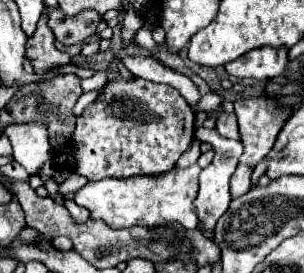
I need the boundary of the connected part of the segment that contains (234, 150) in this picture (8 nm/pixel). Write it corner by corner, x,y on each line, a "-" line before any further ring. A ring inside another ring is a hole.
199,127
195,131
195,137
197,139
203,139
207,141
213,151
215,151
215,157
213,157
213,163
209,167
205,167
199,175
199,193
197,193
197,199
195,199
195,211
197,211
197,217
201,221
201,225
205,227
205,231
213,231
215,229
215,223
217,219
227,211
229,207
229,201
231,201
231,187
229,187
229,179
237,167
237,161
243,153
243,145
241,141
233,141
233,139
225,139
221,137
215,129
207,129
207,127

